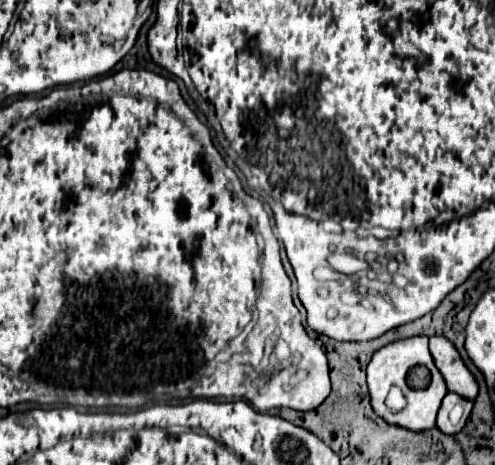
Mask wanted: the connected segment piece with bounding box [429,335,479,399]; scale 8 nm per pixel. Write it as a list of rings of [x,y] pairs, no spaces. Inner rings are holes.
[[[433,335],[433,337],[429,337],[429,351],[435,359],[435,365],[439,367],[439,371],[445,377],[447,389],[455,391],[457,395],[463,395],[467,399],[475,399],[479,393],[479,385],[477,385],[473,373],[463,363],[455,345],[443,335]]]

